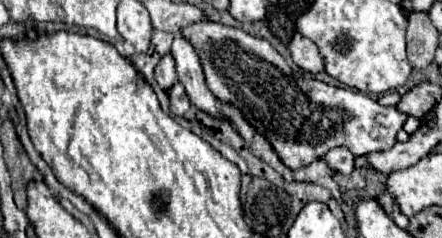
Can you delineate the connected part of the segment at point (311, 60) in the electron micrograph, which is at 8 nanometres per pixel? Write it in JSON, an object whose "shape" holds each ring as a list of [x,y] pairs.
{"shape":[[[294,34],[292,42],[290,42],[290,54],[292,54],[292,60],[306,72],[312,72],[312,74],[318,74],[318,72],[324,72],[324,58],[322,54],[318,52],[318,46],[304,38],[302,34]]]}

